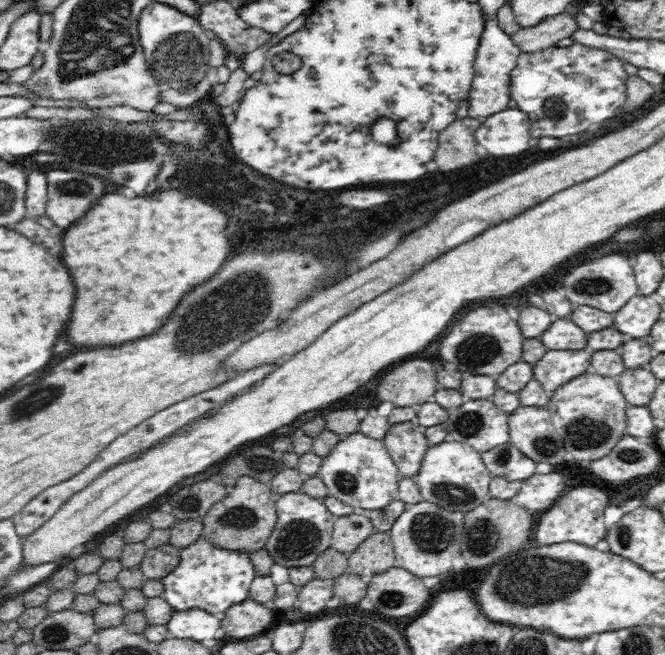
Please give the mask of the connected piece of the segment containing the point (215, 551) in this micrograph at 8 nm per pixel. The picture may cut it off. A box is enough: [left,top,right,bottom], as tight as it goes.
[161,535,258,616]

